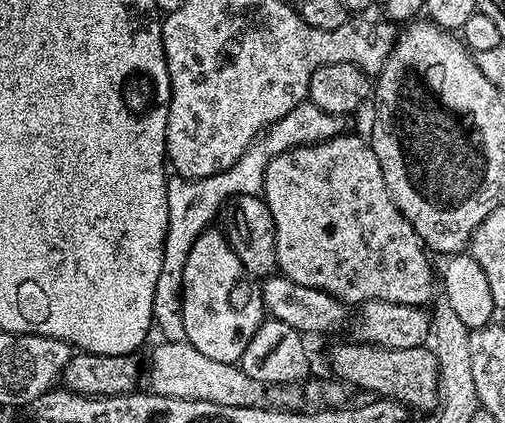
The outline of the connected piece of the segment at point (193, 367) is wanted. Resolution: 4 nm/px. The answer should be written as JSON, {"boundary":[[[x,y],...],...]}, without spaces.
{"boundary":[[[159,341],[151,351],[151,364],[145,367],[145,383],[152,395],[181,397],[193,401],[213,401],[217,405],[262,407],[268,402],[268,384],[249,377],[243,368],[225,361],[213,361],[205,353],[193,349],[186,341]]]}

